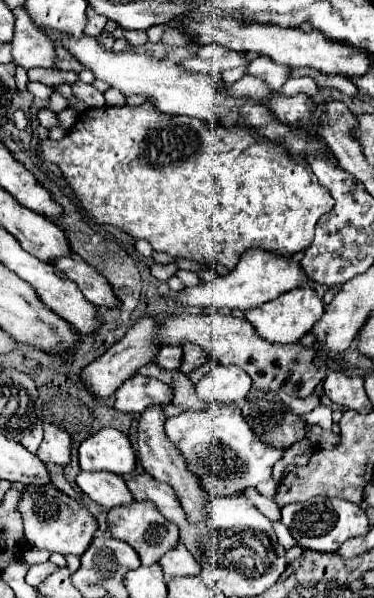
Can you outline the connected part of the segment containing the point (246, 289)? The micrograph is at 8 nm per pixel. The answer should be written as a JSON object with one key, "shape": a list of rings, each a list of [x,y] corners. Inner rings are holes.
{"shape":[[[250,248],[242,254],[238,266],[228,272],[226,276],[218,276],[212,284],[198,284],[184,288],[180,292],[172,292],[170,298],[182,306],[214,306],[214,308],[230,308],[230,310],[240,310],[248,312],[268,300],[278,298],[278,294],[284,294],[292,288],[296,288],[300,282],[304,282],[306,276],[300,268],[300,264],[290,262],[284,256],[272,256],[270,252],[262,252],[258,248]]]}

